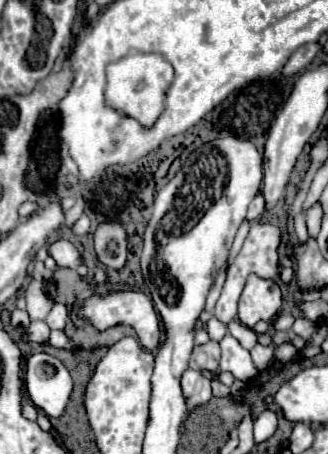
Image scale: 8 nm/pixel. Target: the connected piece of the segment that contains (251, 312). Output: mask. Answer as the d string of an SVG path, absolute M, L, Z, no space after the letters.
M252 274L240 296L238 320L244 326L254 328L256 322L260 320L270 322L278 314L280 306L282 306L280 286L274 280L264 280Z

